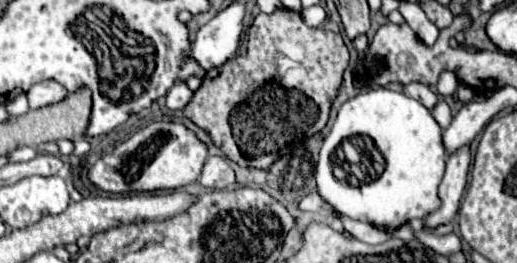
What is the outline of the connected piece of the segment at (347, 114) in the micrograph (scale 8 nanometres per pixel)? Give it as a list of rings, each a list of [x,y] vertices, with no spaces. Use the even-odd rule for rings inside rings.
[[[384,87],[360,93],[342,105],[320,149],[314,177],[320,195],[336,211],[350,219],[366,221],[376,227],[394,231],[400,225],[412,219],[422,219],[430,211],[438,209],[438,185],[444,175],[444,161],[446,153],[442,145],[442,129],[430,115],[430,111],[420,101],[406,97],[402,91],[392,91]],[[354,135],[370,137],[376,149],[386,159],[384,171],[376,179],[372,179],[370,183],[358,183],[356,187],[348,181],[338,181],[332,175],[330,161],[330,155],[340,145],[340,141]]]

